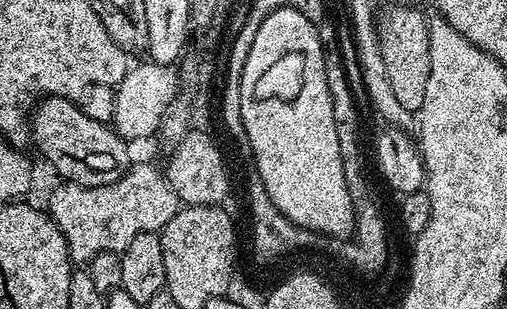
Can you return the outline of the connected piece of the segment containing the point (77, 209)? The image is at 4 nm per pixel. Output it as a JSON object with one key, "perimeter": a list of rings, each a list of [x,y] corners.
{"perimeter":[[[133,163],[128,171],[119,176],[113,184],[106,186],[87,188],[81,184],[60,182],[60,185],[49,194],[48,204],[46,203],[48,215],[60,227],[66,238],[68,253],[72,255],[73,261],[80,266],[87,265],[89,260],[103,252],[117,254],[124,252],[126,246],[130,246],[130,242],[134,238],[138,238],[138,234],[143,232],[159,233],[166,226],[166,222],[170,222],[170,218],[174,218],[174,214],[180,211],[181,207],[182,201],[169,186],[167,175],[161,169],[159,172],[152,164],[136,163]]]}

